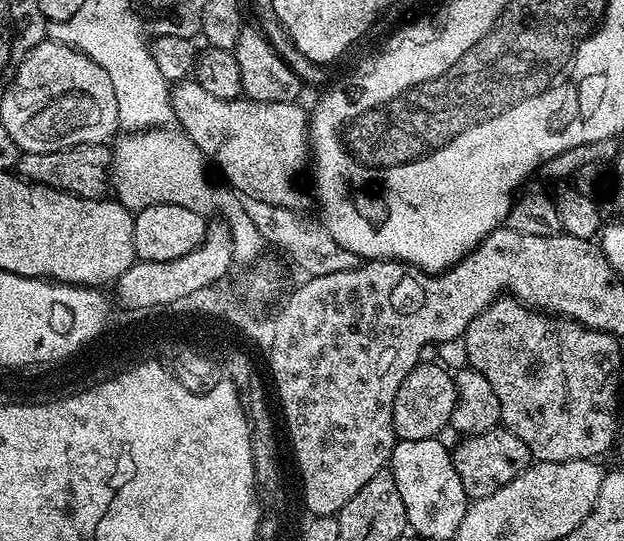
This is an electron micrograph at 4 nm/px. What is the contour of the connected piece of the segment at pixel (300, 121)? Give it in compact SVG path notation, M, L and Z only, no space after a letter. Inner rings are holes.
M187 78L184 80L177 81L170 89L170 105L174 111L174 120L180 125L181 131L184 135L189 138L192 143L202 151L203 156L206 157L207 161L212 162L219 168L220 171L226 175L225 183L229 185L233 191L242 193L244 195L251 195L262 202L268 202L272 206L286 207L291 209L301 209L302 207L302 192L298 189L298 175L302 172L302 167L307 167L308 164L308 137L310 135L310 122L308 119L307 109L301 108L301 103L295 102L293 104L285 104L284 102L256 102L255 100L247 100L245 98L239 98L236 100L221 100L216 98L212 94L208 94L208 90L204 90L204 86L200 86L197 80L193 78Z

